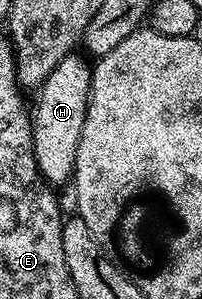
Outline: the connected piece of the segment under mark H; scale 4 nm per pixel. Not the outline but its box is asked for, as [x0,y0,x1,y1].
[31,53,92,188]

